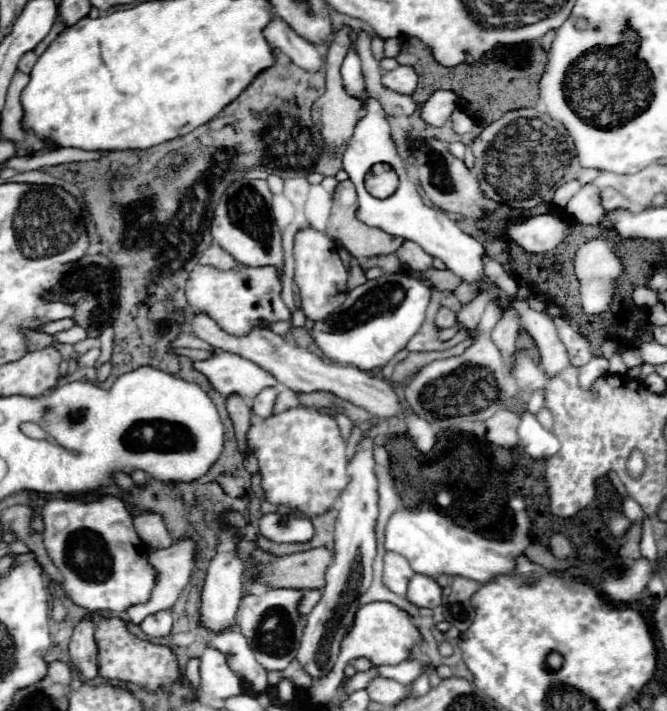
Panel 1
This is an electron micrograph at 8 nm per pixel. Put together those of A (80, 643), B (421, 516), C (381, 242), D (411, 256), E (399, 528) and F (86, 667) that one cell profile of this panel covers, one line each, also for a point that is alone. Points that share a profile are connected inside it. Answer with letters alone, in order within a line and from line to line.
A F
B E
C
D

